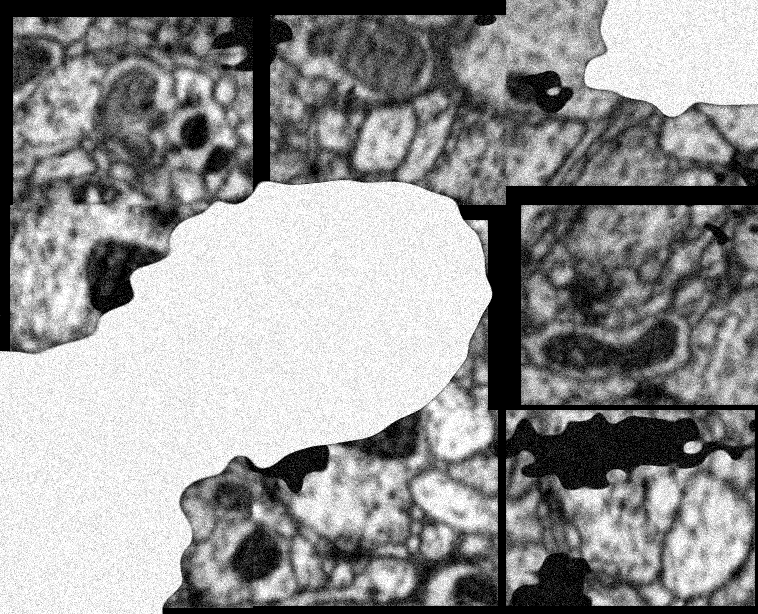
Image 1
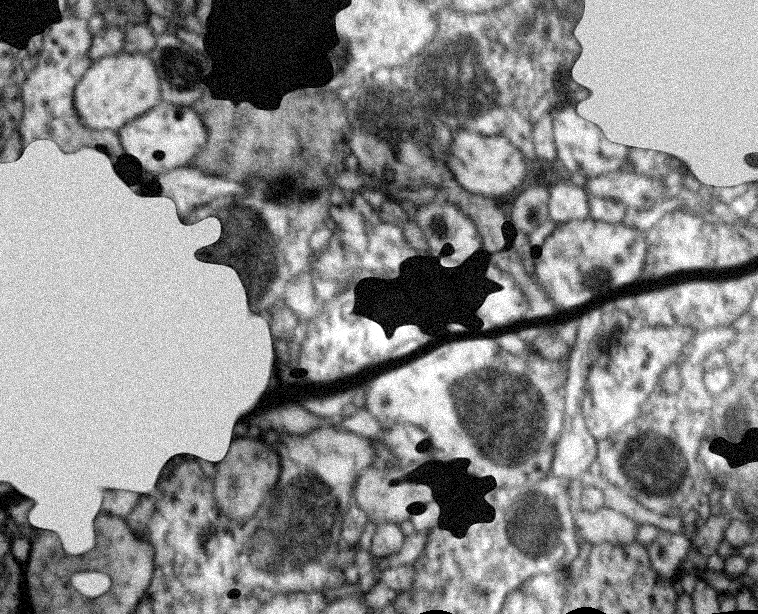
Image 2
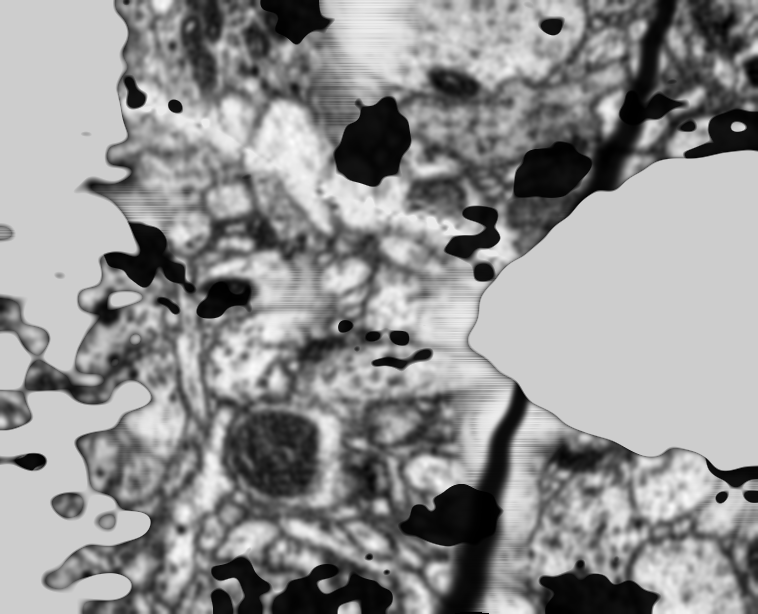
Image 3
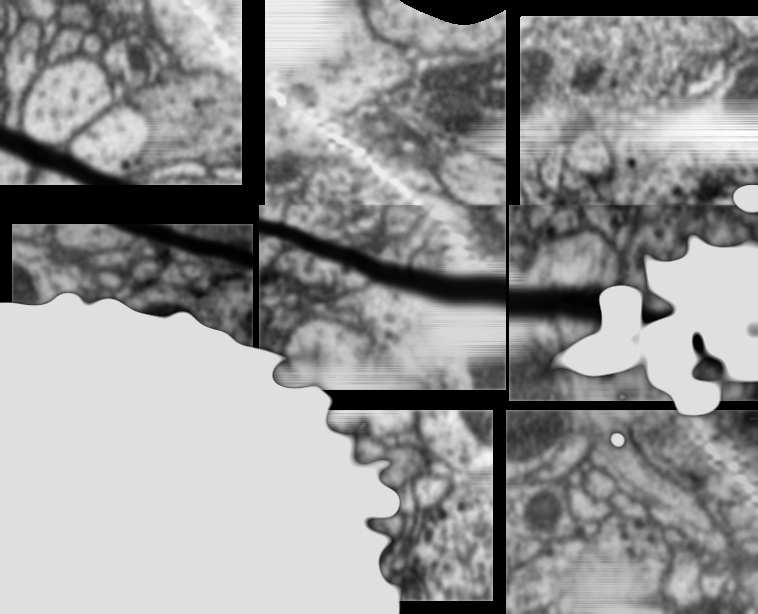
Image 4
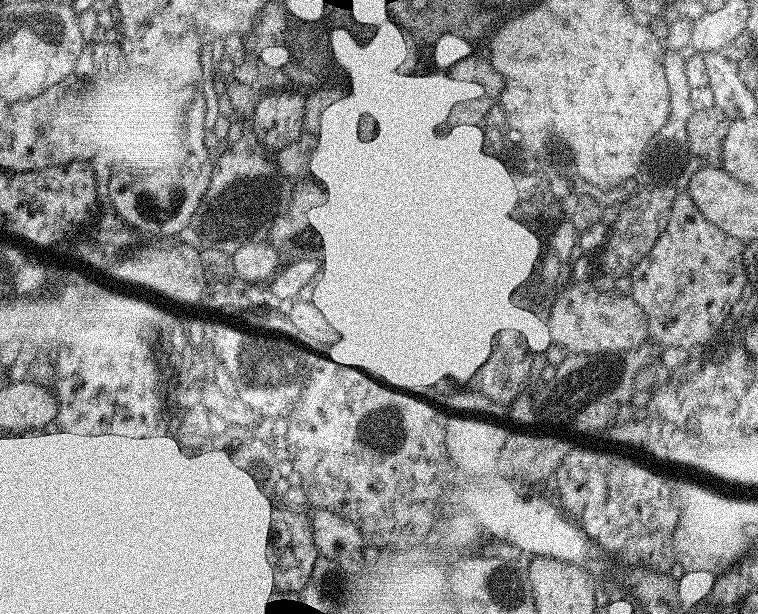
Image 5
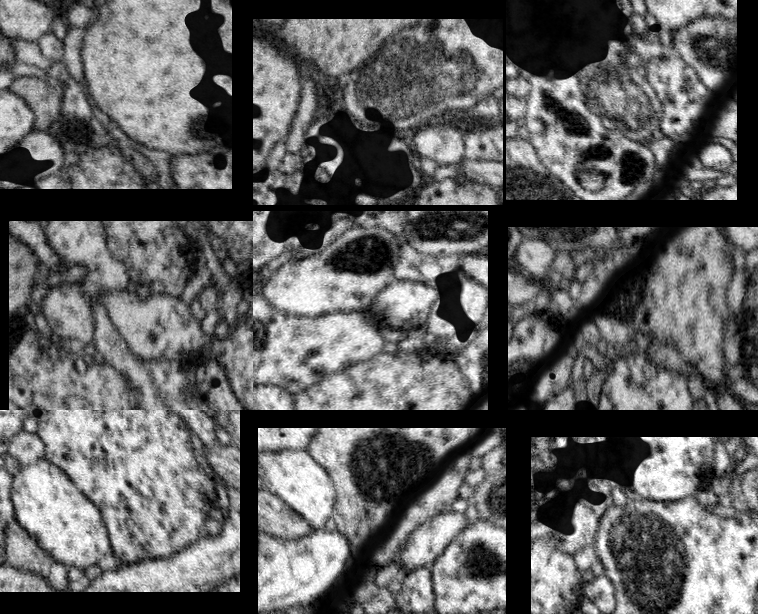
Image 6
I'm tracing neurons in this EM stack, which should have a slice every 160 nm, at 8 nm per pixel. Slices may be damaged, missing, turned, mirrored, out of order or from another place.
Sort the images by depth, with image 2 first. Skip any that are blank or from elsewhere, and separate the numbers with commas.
2, 4, 3, 1, 6, 5

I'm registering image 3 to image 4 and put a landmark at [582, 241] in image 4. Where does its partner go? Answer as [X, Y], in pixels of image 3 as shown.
[203, 251]

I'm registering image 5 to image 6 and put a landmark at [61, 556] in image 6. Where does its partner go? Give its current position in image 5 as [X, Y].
[717, 560]

